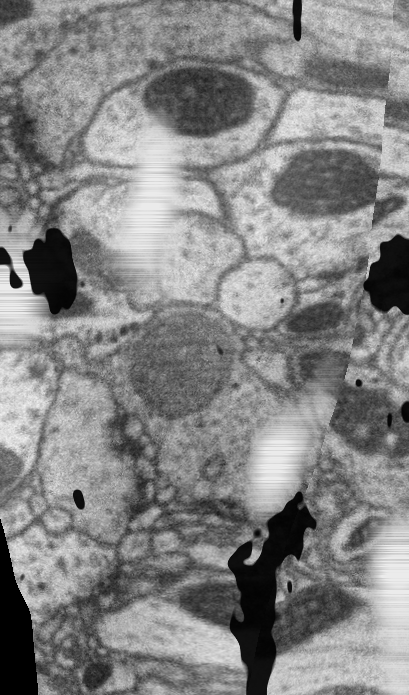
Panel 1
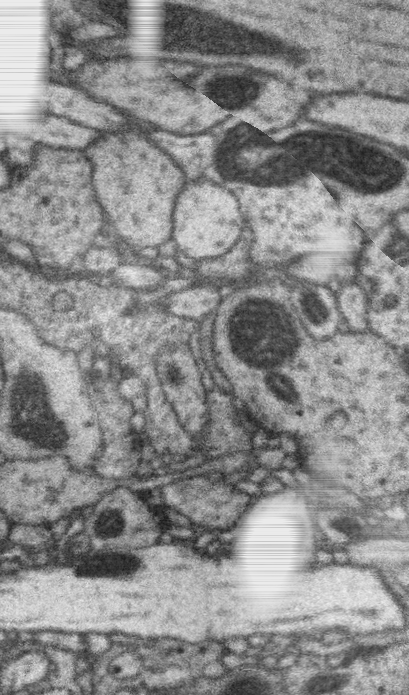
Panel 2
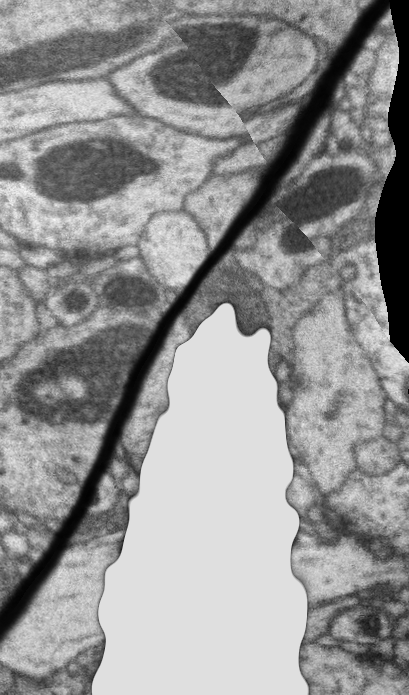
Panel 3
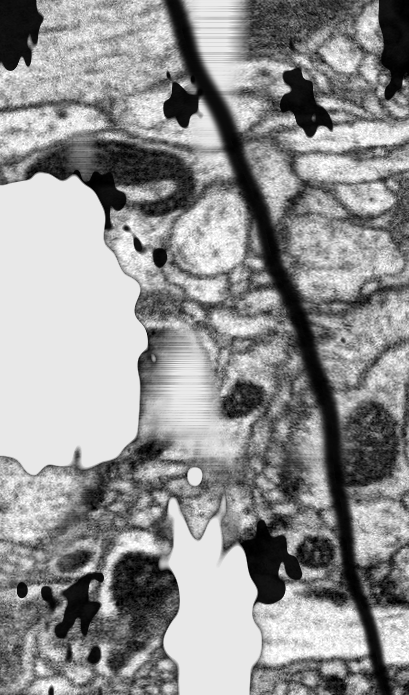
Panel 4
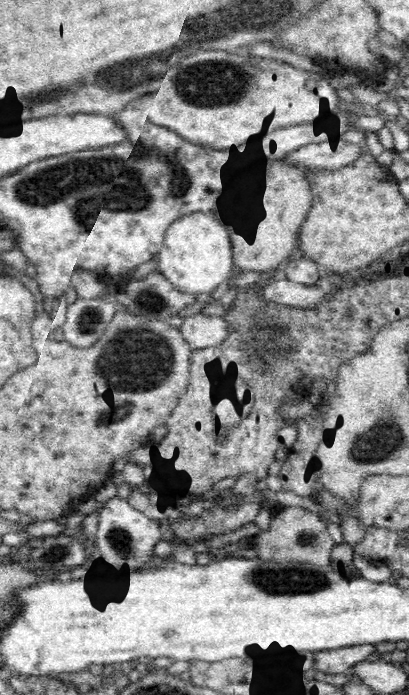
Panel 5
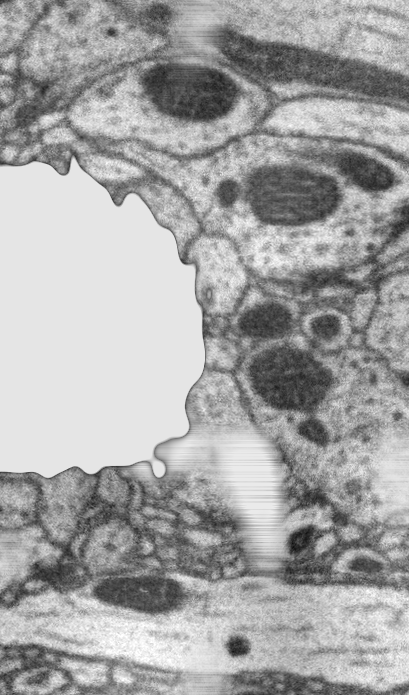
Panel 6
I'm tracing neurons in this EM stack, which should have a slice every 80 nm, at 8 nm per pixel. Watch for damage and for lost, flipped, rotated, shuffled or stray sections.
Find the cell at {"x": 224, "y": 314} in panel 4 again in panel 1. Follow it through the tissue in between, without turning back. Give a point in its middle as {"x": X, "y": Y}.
{"x": 271, "y": 365}

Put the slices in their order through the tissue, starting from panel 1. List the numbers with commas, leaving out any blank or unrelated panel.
1, 3, 6, 5, 2, 4

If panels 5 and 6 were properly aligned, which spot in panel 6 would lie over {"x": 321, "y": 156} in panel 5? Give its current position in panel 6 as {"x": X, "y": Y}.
{"x": 95, "y": 168}

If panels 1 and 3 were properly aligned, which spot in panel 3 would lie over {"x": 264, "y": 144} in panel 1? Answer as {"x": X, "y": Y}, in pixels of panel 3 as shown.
{"x": 151, "y": 118}

